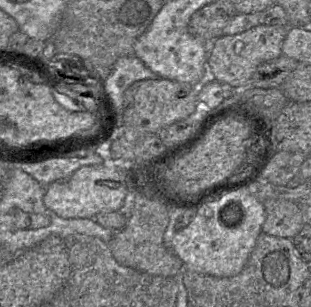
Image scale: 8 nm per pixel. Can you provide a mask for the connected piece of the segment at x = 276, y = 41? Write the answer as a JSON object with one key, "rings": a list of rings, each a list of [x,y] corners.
{"rings":[[[260,24],[244,32],[234,35],[221,35],[211,42],[207,56],[207,69],[214,80],[228,84],[235,89],[243,89],[250,85],[252,74],[262,62],[282,55],[282,42],[291,26]]]}

